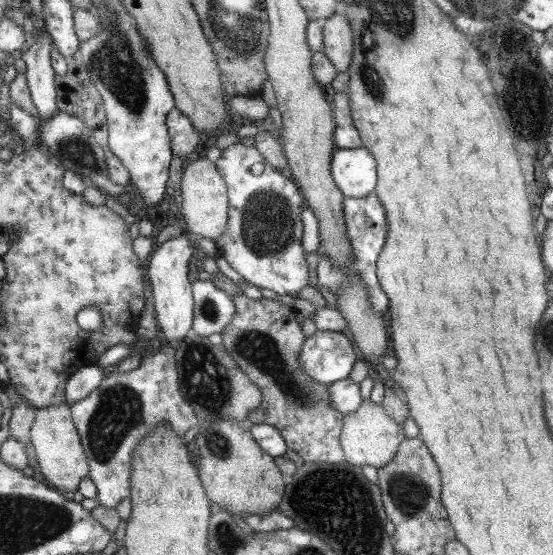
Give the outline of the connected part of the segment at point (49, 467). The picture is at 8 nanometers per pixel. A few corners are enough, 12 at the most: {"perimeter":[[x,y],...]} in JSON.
{"perimeter":[[68,404],[39,410],[31,428],[45,481],[79,490],[90,474]]}

